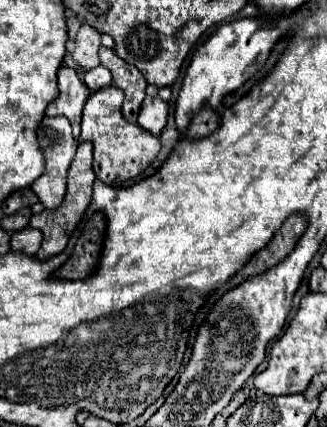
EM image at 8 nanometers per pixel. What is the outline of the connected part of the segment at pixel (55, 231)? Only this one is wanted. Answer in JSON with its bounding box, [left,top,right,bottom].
[31,143,95,261]

